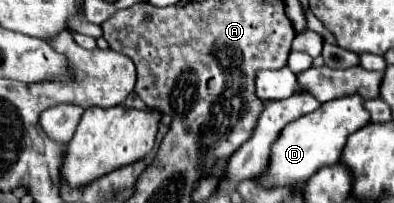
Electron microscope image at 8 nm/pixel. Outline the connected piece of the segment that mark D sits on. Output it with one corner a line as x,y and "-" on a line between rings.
350,95
320,105
316,111
284,127
278,141
272,145
272,159
262,179
266,179
266,183
282,183
282,185
310,179
318,169
338,163
346,139
368,123
370,123
370,113
366,111
364,99
360,95

